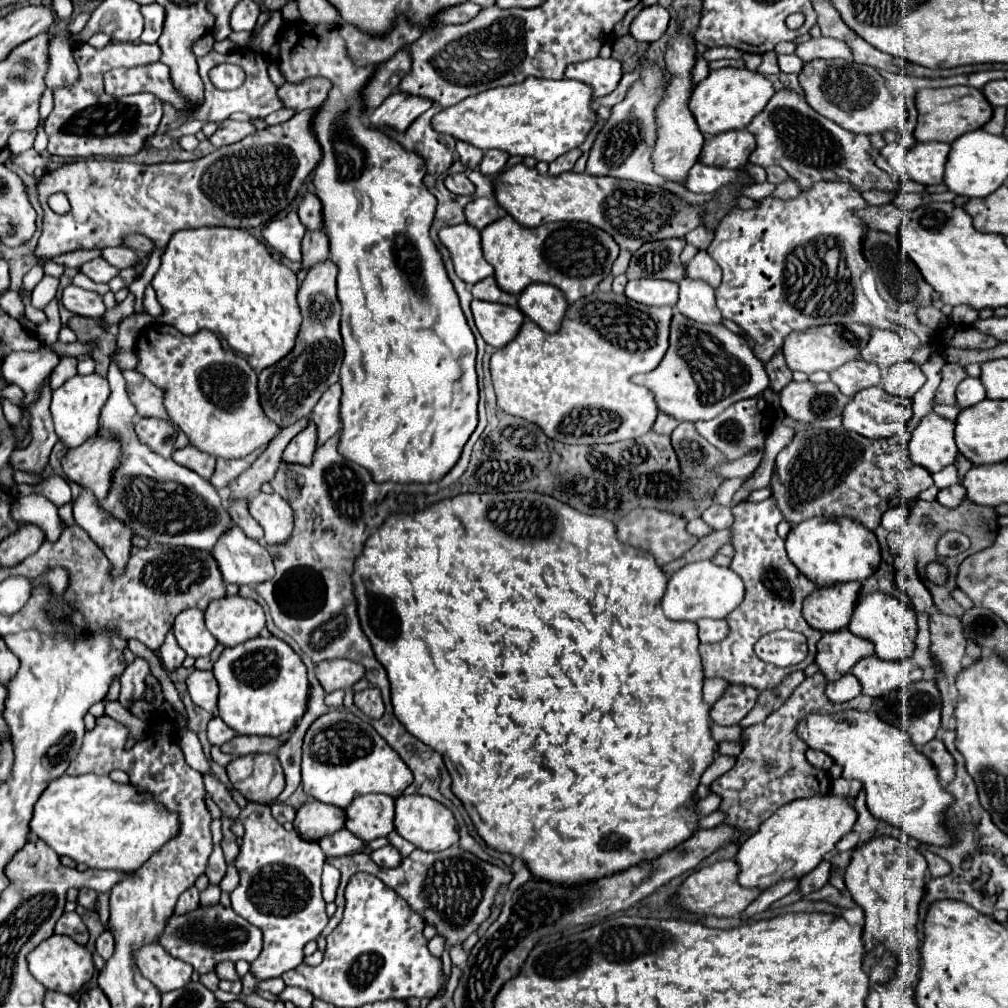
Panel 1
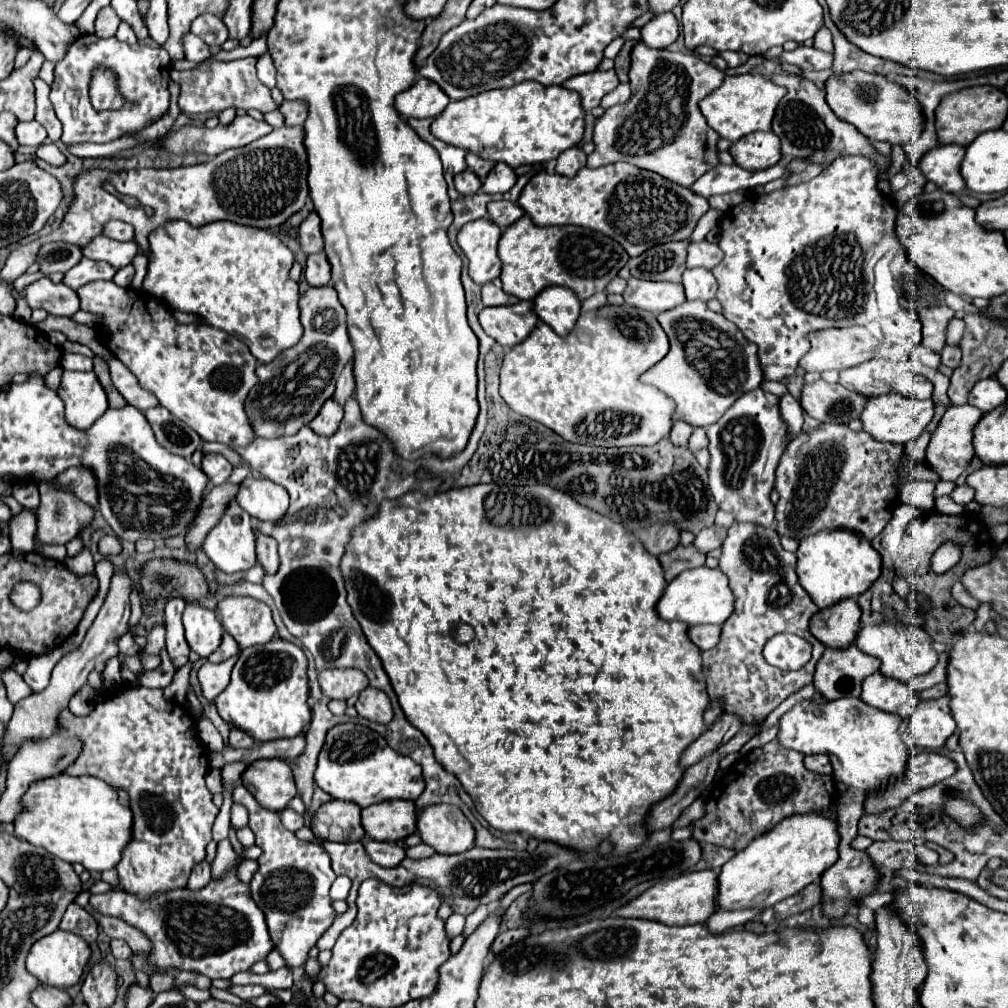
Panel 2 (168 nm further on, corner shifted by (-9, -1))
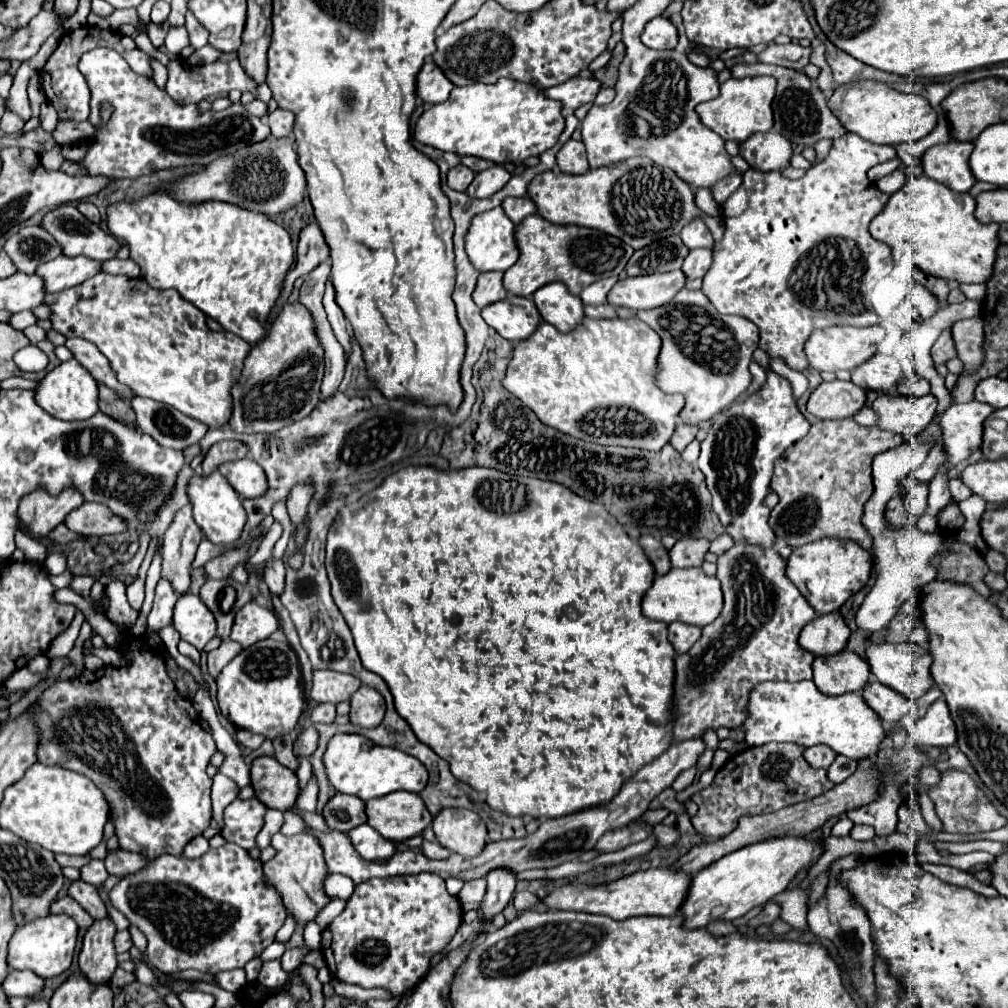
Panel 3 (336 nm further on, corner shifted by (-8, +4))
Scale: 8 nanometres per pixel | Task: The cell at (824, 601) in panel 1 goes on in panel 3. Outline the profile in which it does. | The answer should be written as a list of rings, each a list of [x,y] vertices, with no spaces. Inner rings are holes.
[[[838,610],[814,618],[800,632],[802,648],[814,652],[814,656],[830,656],[842,652],[848,644],[848,638],[850,628]]]

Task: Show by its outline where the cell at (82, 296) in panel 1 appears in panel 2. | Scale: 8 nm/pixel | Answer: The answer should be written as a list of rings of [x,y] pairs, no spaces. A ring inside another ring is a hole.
[[[41,277],[35,283],[27,285],[23,291],[13,289],[15,301],[25,299],[31,309],[45,309],[49,315],[73,315],[79,311],[79,297],[77,293],[63,285],[53,283],[49,277]]]

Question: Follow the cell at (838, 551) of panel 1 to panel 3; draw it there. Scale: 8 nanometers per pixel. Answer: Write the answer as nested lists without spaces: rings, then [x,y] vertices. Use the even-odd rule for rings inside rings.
[[[822,538],[802,548],[794,548],[786,568],[786,576],[790,578],[790,582],[802,592],[802,596],[806,596],[808,604],[816,608],[820,616],[838,610],[850,596],[864,588],[870,578],[870,572],[872,572],[870,552],[860,548],[854,540],[842,538]]]

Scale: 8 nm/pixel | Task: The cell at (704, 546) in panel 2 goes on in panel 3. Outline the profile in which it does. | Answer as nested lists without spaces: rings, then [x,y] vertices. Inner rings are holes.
[[[686,538],[678,540],[670,548],[670,560],[674,568],[688,568],[688,566],[702,566],[704,554],[710,548],[710,540],[706,538]]]

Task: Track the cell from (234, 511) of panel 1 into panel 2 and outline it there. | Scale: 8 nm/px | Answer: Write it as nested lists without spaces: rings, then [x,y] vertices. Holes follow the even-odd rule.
[[[257,535],[257,561],[263,565],[265,573],[275,573],[279,567],[277,541],[267,535]]]

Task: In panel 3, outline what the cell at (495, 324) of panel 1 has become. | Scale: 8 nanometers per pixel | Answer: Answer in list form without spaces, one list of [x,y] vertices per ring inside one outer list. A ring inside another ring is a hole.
[[[510,294],[498,304],[482,308],[482,318],[490,328],[494,328],[502,338],[510,342],[520,342],[528,338],[540,324],[540,314],[532,298],[520,298]]]

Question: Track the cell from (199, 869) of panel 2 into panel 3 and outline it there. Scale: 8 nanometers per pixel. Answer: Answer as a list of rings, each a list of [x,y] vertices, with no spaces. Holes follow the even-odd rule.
[[[198,836],[198,840],[190,842],[190,844],[184,848],[184,856],[186,856],[186,858],[190,858],[190,860],[196,860],[196,858],[204,856],[208,850],[210,850],[208,840],[206,840],[204,836]]]

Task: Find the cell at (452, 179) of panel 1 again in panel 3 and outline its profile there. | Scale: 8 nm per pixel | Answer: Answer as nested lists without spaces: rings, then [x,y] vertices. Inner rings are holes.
[[[458,164],[454,166],[450,172],[448,172],[448,186],[452,190],[460,190],[460,192],[466,192],[466,188],[470,186],[470,182],[474,180],[474,172],[470,168],[466,168],[464,164]]]

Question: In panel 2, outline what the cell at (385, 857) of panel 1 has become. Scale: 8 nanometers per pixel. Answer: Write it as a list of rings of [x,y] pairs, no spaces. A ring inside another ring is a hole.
[[[365,839],[363,845],[365,845],[369,859],[381,867],[395,867],[405,859],[405,849],[399,847],[397,843],[387,843],[387,841],[383,843],[383,841]]]

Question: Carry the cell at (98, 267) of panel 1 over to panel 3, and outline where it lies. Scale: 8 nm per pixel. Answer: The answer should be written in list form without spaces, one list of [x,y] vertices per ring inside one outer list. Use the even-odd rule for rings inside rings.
[[[62,254],[42,264],[42,268],[38,268],[38,276],[44,278],[48,292],[62,292],[66,288],[82,284],[100,270],[102,270],[102,262],[98,260],[90,260],[86,256],[70,258]]]

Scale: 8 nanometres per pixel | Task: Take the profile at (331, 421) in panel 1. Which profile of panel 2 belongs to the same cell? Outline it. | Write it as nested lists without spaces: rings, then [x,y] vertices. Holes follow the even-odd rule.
[[[347,361],[343,373],[337,379],[337,389],[335,389],[335,399],[345,405],[347,397],[351,397],[355,391],[355,379],[353,379],[353,361]]]

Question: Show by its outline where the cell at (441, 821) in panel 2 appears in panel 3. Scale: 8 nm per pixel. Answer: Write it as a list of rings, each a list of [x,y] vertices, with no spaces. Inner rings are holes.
[[[466,808],[440,810],[434,816],[432,830],[444,848],[462,856],[476,856],[488,840],[482,818]]]

